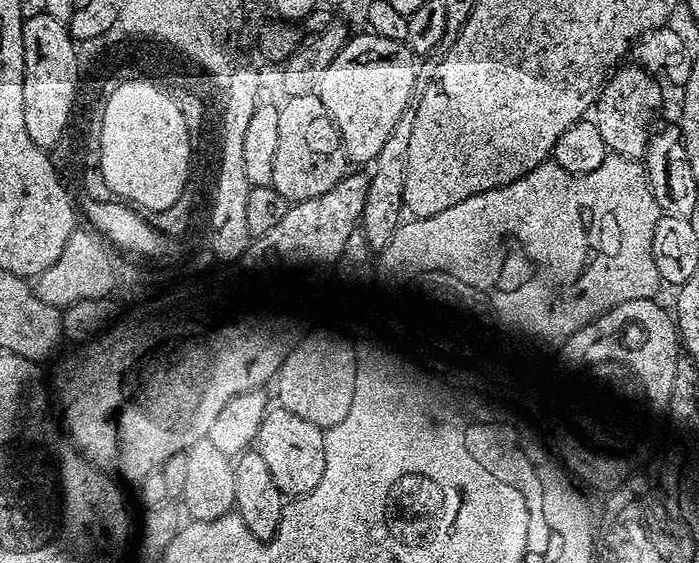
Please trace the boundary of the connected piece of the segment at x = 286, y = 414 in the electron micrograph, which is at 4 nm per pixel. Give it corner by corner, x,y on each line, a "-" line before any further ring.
279,406
269,407
268,413
262,418
254,448
262,454
274,478
274,486
278,486
285,497
304,496
314,490
318,482
322,482
322,470
326,470
324,433
325,429
314,426
314,422
306,422
306,418
298,418
298,414
290,414
290,410

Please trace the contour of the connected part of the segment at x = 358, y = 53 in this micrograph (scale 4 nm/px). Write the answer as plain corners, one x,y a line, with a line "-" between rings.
367,35
356,36
353,40
352,37
345,39
344,45
340,47
330,66
326,66
326,70
320,72
320,79
314,84
314,91
320,97
322,106
326,106
332,121
336,123
336,129
340,132
340,143
347,159
349,156
352,160
372,162
393,139
392,131
395,130
396,123
403,118
404,111
406,116
413,103
414,93
417,91
417,57
405,41
395,40
388,35

